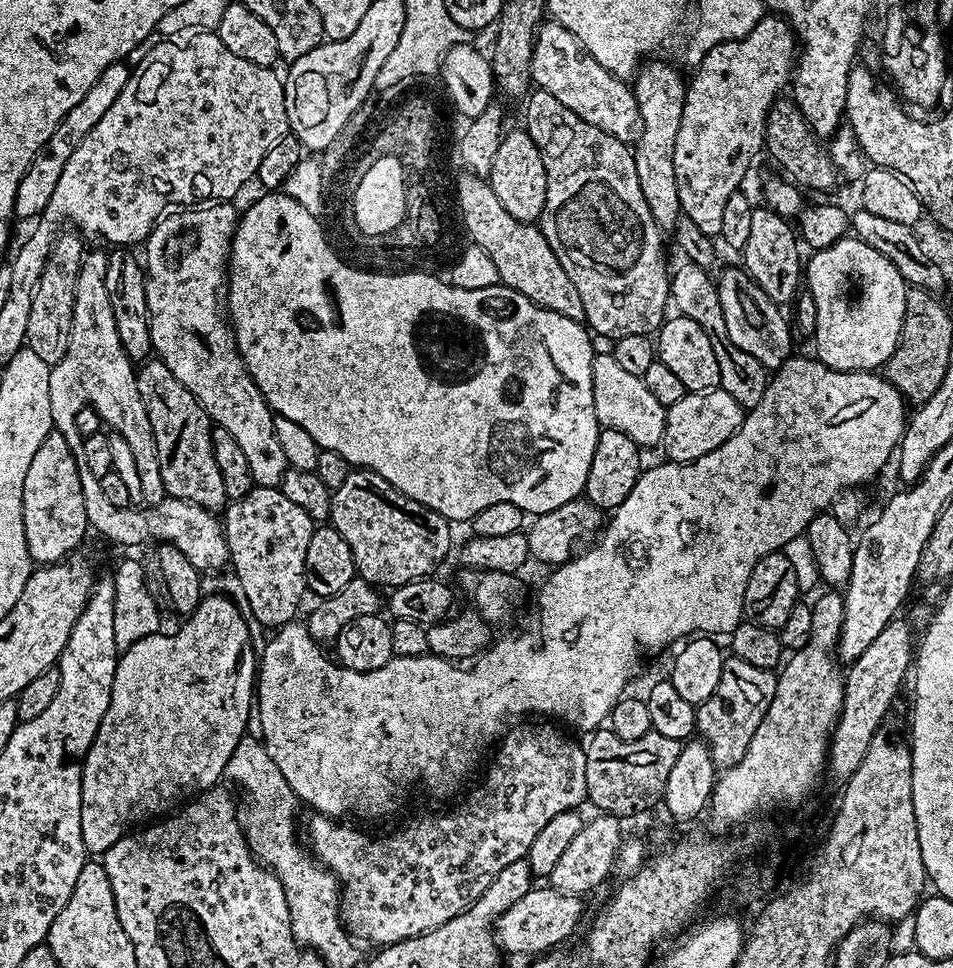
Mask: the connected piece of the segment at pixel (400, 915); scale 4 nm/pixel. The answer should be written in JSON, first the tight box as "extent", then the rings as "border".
{"extent":[307,722,588,946],"border":[[[520,722],[509,727],[498,744],[501,756],[489,766],[484,781],[469,794],[465,804],[437,816],[412,820],[389,836],[375,840],[344,824],[348,822],[337,822],[331,816],[309,815],[307,847],[336,877],[342,889],[340,914],[349,933],[375,946],[387,946],[421,936],[450,922],[450,918],[458,918],[458,914],[486,894],[490,882],[494,882],[510,862],[527,857],[534,838],[538,838],[538,830],[542,830],[550,818],[579,809],[579,804],[588,800],[585,749],[559,730],[552,722]]]}

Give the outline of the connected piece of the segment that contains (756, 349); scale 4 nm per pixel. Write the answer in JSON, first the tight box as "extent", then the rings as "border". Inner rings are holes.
{"extent":[716,267,793,370],"border":[[[743,267],[728,268],[716,280],[718,298],[722,302],[722,318],[726,322],[726,334],[738,350],[757,358],[764,368],[775,370],[781,367],[793,355],[790,320],[783,316],[781,309],[764,291],[755,284]]]}

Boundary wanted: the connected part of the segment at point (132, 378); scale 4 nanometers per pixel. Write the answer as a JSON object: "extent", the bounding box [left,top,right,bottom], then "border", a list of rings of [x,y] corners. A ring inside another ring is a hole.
{"extent":[50,251,166,505],"border":[[[85,251],[84,261],[78,270],[78,286],[74,290],[74,322],[62,362],[50,367],[50,414],[52,426],[63,436],[74,432],[75,415],[86,407],[93,408],[100,416],[101,425],[121,436],[134,454],[138,479],[142,486],[140,500],[145,505],[156,505],[166,493],[162,486],[162,468],[158,466],[158,446],[150,430],[142,394],[138,394],[137,369],[134,361],[124,352],[114,326],[114,309],[106,295],[106,262],[108,252]]]}

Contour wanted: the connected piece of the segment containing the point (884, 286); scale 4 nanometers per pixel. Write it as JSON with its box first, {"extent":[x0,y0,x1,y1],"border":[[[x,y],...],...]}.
{"extent":[806,234,909,372],"border":[[[852,234],[813,251],[811,255],[806,260],[806,291],[813,295],[817,306],[815,359],[821,360],[827,368],[843,372],[871,372],[879,369],[890,358],[890,354],[894,354],[902,330],[902,318],[906,314],[909,285],[904,283],[902,274],[898,274],[898,266],[894,266],[886,254],[878,254],[874,246],[866,246],[866,242],[857,240]]]}

